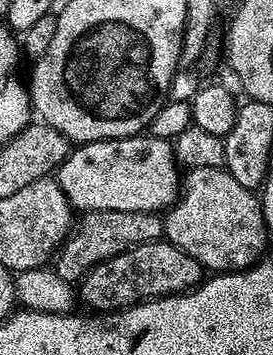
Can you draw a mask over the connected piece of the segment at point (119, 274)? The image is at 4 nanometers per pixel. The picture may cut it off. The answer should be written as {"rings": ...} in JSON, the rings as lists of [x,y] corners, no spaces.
{"rings":[[[167,241],[144,243],[135,245],[99,265],[85,272],[84,279],[79,283],[79,299],[86,303],[86,308],[97,313],[112,313],[127,307],[134,307],[136,303],[146,303],[148,299],[162,299],[168,295],[180,295],[183,291],[191,291],[202,282],[203,268],[195,257],[191,257],[182,247],[171,245]]]}

